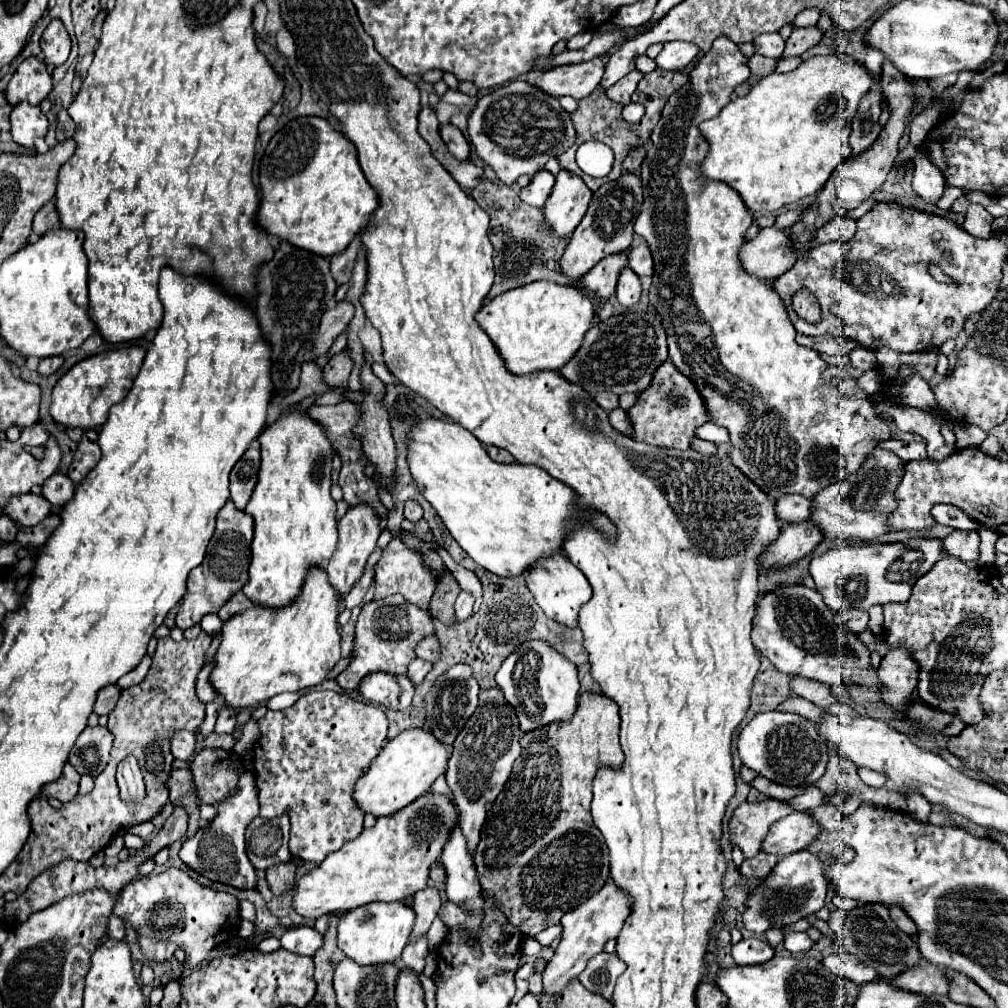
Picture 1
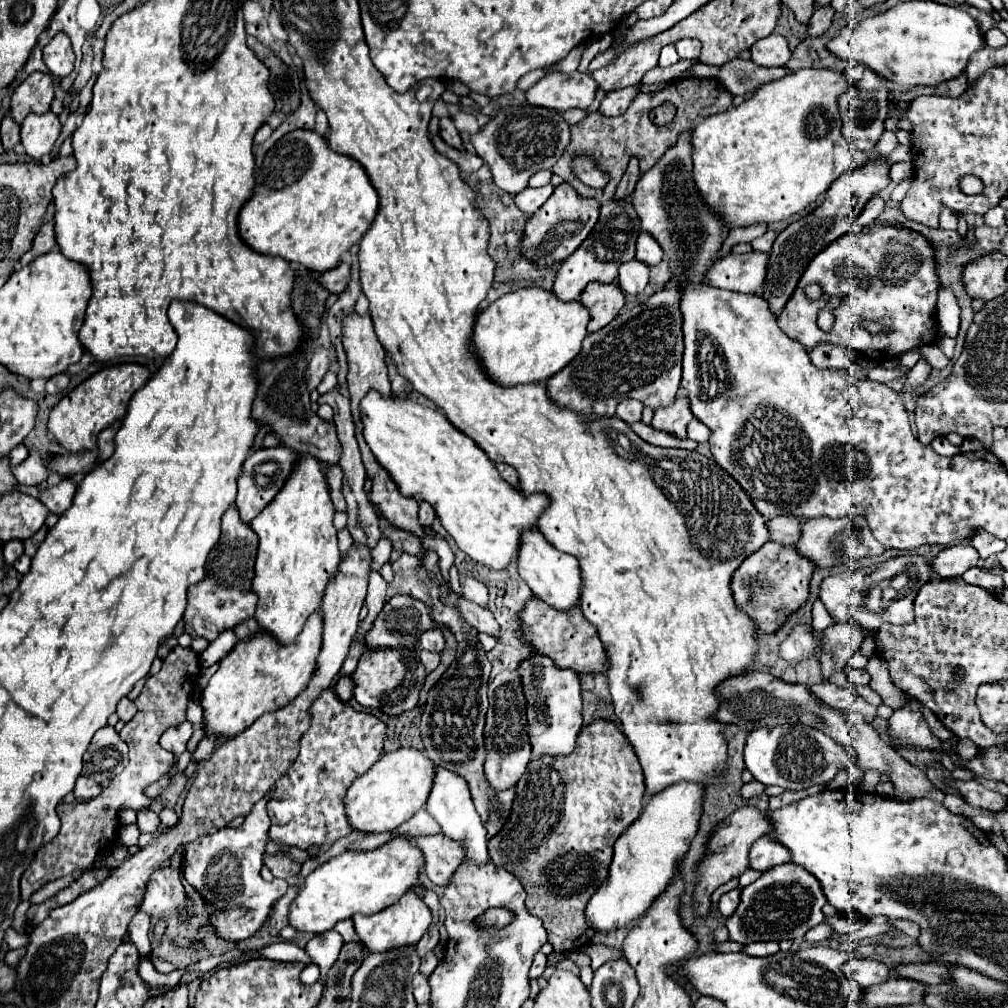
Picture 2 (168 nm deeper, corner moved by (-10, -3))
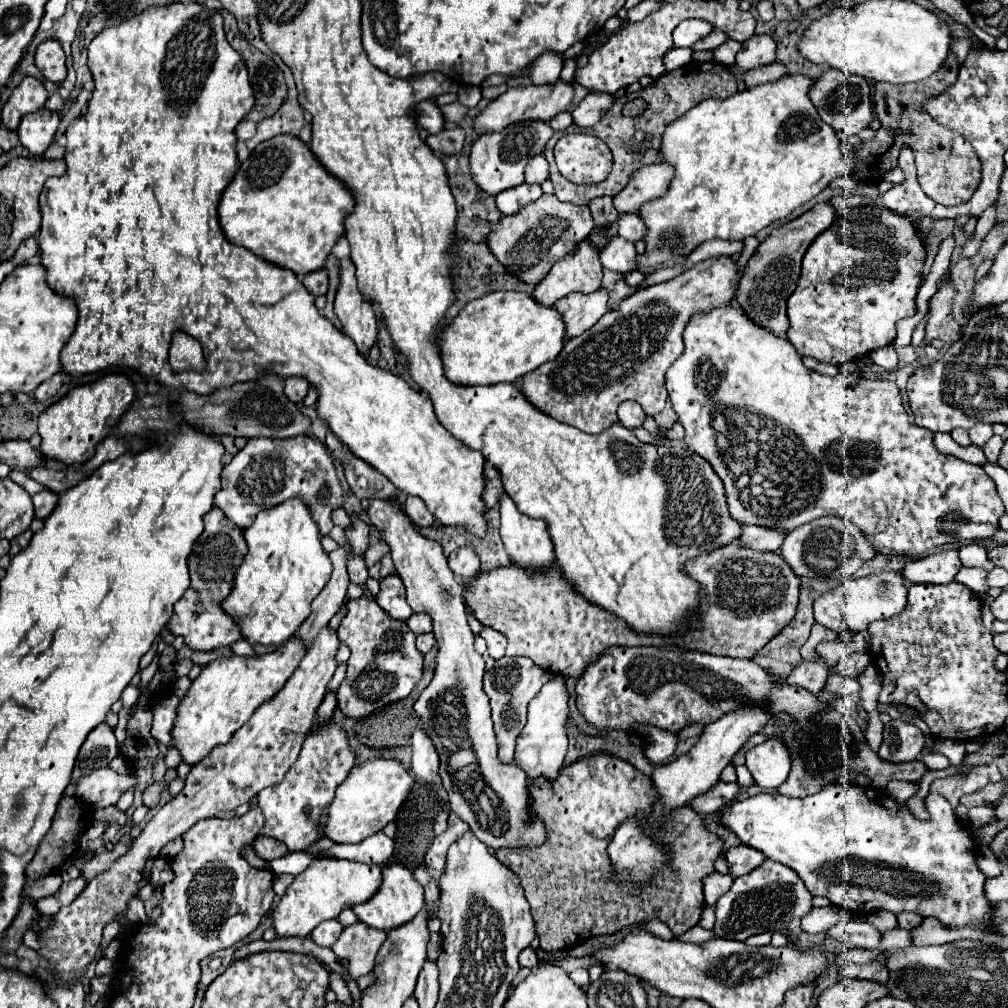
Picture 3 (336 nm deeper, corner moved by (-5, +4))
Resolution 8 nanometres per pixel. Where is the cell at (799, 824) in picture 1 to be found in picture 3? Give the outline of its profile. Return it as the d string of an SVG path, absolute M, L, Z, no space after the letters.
M736 844L736 846L728 848L724 856L726 856L726 862L730 866L730 874L734 878L752 872L754 868L758 868L766 860L766 856L762 856L762 852L748 848L744 844Z

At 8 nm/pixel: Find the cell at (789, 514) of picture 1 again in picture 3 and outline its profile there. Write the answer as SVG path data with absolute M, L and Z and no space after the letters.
M746 526L740 542L762 552L780 552L784 532L778 532L776 528L758 528L758 526Z

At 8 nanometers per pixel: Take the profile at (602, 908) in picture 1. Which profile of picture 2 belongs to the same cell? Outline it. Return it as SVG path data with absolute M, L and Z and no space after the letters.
M679 781L653 795L645 803L643 813L619 835L615 841L615 855L609 865L607 881L591 897L585 911L587 921L599 933L611 933L633 923L667 889L679 861L687 855L689 843L699 829L703 795L705 789L701 783Z

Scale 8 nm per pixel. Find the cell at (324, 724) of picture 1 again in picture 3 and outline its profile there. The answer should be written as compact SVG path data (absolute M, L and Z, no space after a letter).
M332 720L318 728L312 728L300 750L296 764L286 772L284 780L272 788L264 788L258 794L258 806L266 816L264 834L284 842L290 852L304 850L316 842L322 812L332 804L336 786L350 774L356 764L356 752L350 748L346 730Z

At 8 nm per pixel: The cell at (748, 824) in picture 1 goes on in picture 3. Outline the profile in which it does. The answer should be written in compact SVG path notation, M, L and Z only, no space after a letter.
M594 752L590 756L584 756L558 772L556 780L530 780L528 778L528 794L530 794L530 810L538 814L546 828L546 842L538 848L500 848L494 852L494 856L506 864L522 882L526 900L530 902L532 916L536 920L536 934L540 940L540 948L546 952L556 950L568 950L576 944L582 944L584 940L600 934L614 934L622 926L638 924L646 920L662 920L670 926L674 936L682 936L692 926L700 922L704 904L704 884L702 880L714 872L714 862L724 852L724 840L716 834L712 834L706 826L702 816L688 808L680 808L674 811L674 816L668 818L668 824L660 832L654 832L654 838L666 846L668 852L672 852L672 862L668 868L664 868L656 878L652 878L652 884L640 892L640 894L622 894L620 888L614 888L610 884L610 860L606 854L606 846L612 840L614 830L618 824L622 824L626 818L631 818L638 812L651 812L652 802L656 791L652 788L652 780L636 770L630 762L608 754L608 752Z

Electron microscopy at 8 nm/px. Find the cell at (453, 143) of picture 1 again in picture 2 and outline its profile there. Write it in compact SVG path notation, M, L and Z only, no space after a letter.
M441 117L441 119L439 119L439 135L441 135L441 139L443 139L447 145L451 145L451 147L455 147L455 149L463 149L459 131L455 129L451 117Z

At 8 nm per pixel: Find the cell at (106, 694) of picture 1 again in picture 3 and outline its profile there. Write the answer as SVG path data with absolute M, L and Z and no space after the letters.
M126 686L124 692L122 692L122 696L120 696L122 706L124 708L134 708L136 700L138 700L138 688L136 686Z

